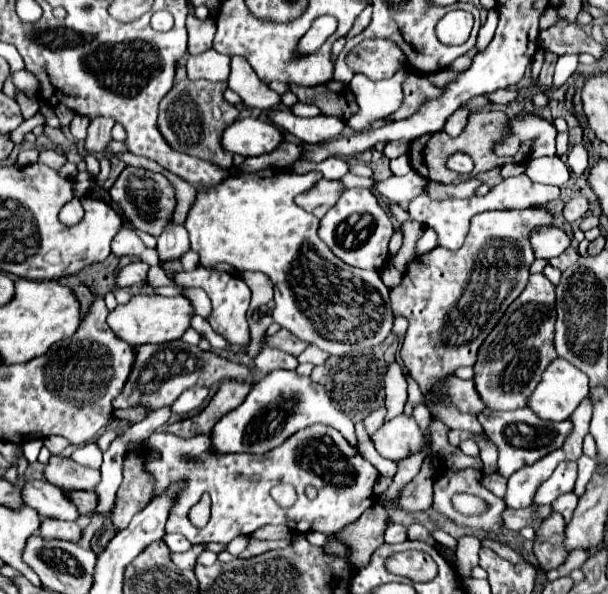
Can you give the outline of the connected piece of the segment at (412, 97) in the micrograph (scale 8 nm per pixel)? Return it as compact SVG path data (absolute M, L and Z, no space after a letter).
M410 74L408 80L404 80L402 90L404 90L404 102L402 102L402 106L400 106L394 114L386 116L384 122L402 120L402 118L414 114L422 102L440 96L440 88L432 86L432 84L428 82L428 78L424 78L424 76L416 76L416 74Z

